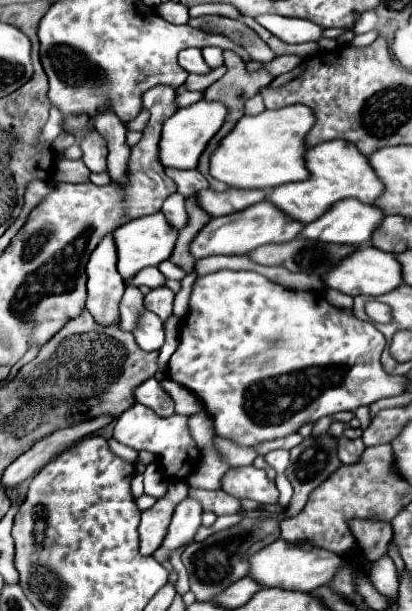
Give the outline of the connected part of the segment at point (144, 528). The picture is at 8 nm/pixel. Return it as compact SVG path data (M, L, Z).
M170 482L166 496L160 498L152 508L142 512L140 516L142 520L138 526L140 554L150 556L156 550L156 546L160 546L168 530L170 518L174 514L174 508L186 498L186 492L188 492L186 482Z

